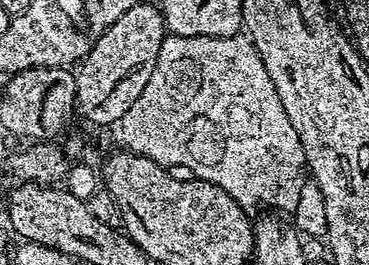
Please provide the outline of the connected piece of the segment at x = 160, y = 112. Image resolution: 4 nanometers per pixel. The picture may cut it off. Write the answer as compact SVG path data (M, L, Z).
M241 32L222 38L208 38L207 36L188 38L174 34L166 36L163 40L163 48L159 48L159 60L155 64L155 72L151 72L151 80L147 80L147 88L143 88L139 100L135 100L135 104L131 104L127 116L121 119L119 126L120 130L122 129L122 136L125 137L126 144L124 145L130 151L142 154L143 157L149 157L164 167L177 164L191 165L195 168L198 179L217 185L219 188L225 189L231 197L244 200L246 203L266 202L269 205L266 207L272 208L274 211L293 212L299 204L300 193L303 192L307 183L305 153L303 144L299 140L299 132L295 132L295 124L291 124L291 116L287 114L287 108L283 106L283 100L255 48L252 37Z

